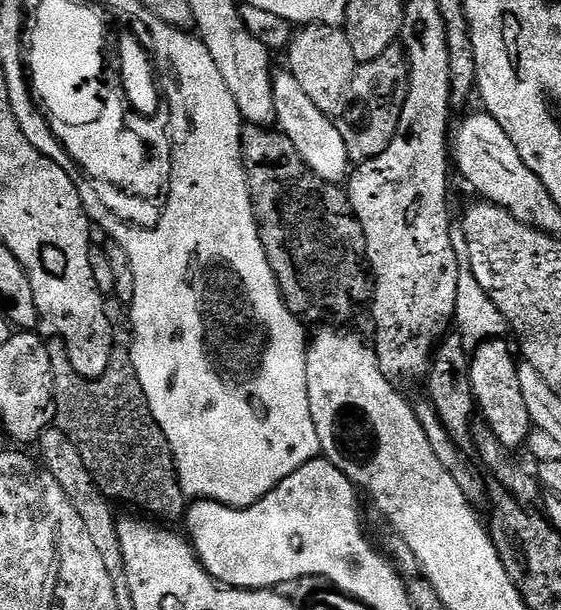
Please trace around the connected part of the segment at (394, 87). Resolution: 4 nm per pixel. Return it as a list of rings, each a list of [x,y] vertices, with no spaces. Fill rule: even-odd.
[[[394,43],[387,47],[379,59],[358,64],[339,106],[341,117],[336,118],[337,130],[339,135],[343,135],[350,162],[369,161],[387,151],[391,139],[395,139],[408,86],[409,63],[405,60],[405,51],[400,44]]]

